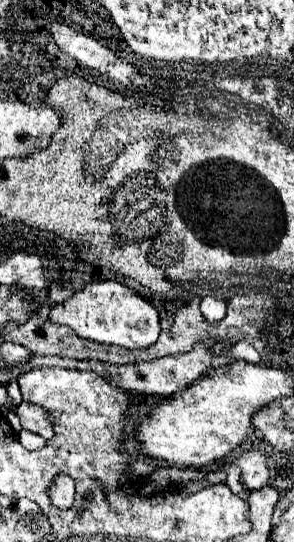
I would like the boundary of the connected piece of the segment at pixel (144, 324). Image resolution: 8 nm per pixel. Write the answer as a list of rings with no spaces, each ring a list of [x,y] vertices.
[[[99,280],[85,284],[67,302],[53,306],[49,312],[49,320],[69,326],[81,338],[123,346],[129,350],[149,348],[157,342],[161,332],[157,310],[147,300],[137,296],[131,288],[115,280]]]

